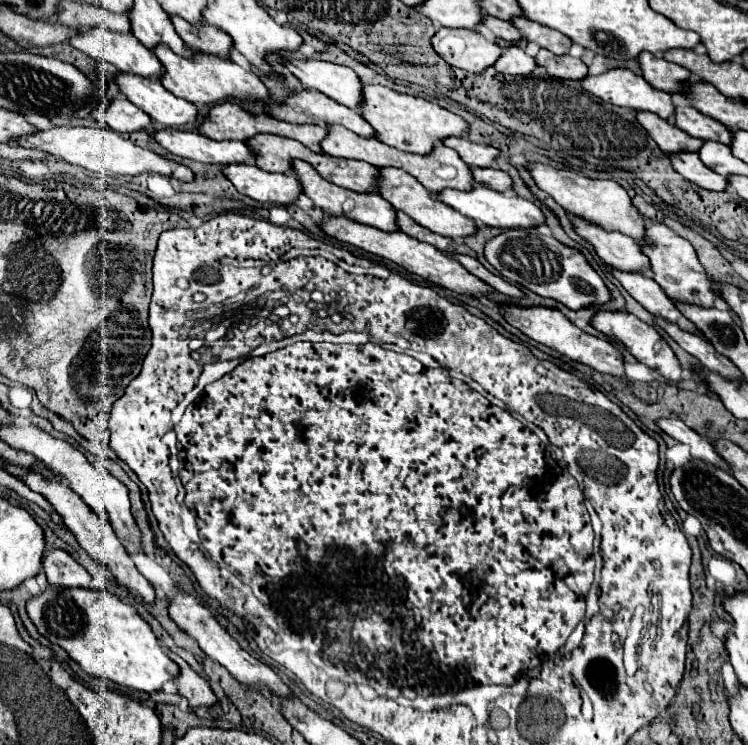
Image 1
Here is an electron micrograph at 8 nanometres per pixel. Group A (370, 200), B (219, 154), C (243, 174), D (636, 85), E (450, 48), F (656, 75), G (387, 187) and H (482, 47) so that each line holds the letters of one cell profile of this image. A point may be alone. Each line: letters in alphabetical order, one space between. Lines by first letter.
A
B
C
D
E H
F
G

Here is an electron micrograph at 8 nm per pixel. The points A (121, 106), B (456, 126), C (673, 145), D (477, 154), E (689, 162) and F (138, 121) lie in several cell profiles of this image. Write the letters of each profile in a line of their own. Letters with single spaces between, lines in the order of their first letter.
A F
B
C
D
E

